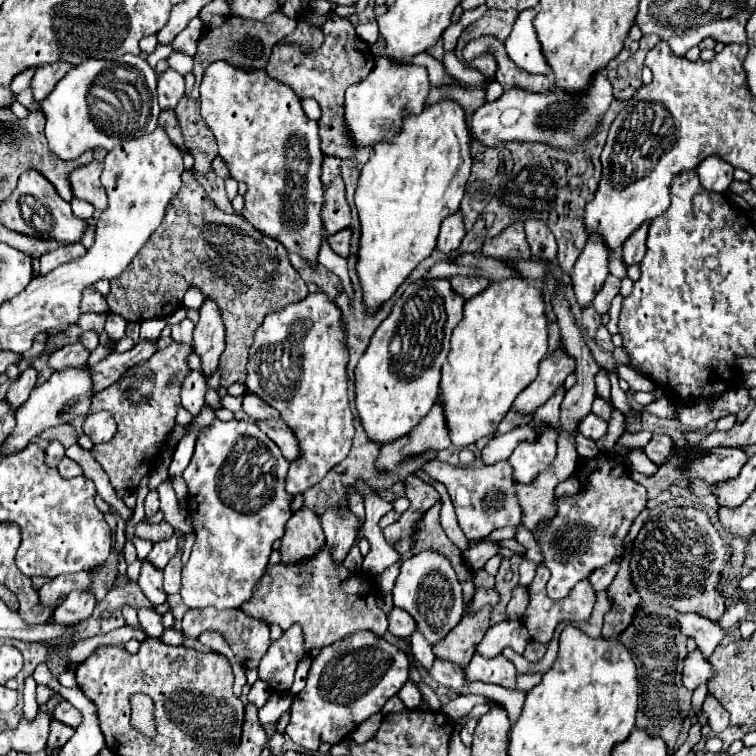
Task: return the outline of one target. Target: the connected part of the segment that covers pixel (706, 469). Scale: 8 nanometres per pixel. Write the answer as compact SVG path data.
M714 449L712 453L704 455L702 459L694 459L688 465L690 479L704 479L704 481L716 481L722 483L726 479L734 479L738 475L740 467L746 465L746 451L744 449Z

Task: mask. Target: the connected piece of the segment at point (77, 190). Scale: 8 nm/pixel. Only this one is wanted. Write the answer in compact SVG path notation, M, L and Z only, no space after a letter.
M92 161L70 173L70 185L72 185L74 197L90 201L98 211L104 211L106 209L106 191L102 191L100 175L102 175L102 163Z

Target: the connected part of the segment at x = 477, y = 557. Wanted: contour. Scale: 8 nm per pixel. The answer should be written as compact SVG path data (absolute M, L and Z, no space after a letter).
M488 541L488 543L478 543L472 551L466 551L464 559L470 561L472 569L482 569L484 563L496 553L498 553L498 545L494 545L494 541Z

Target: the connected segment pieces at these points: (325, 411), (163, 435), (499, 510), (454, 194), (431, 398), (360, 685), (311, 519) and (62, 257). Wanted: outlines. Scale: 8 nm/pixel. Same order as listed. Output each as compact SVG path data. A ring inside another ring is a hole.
M312 293L306 299L278 311L264 319L264 325L254 337L254 345L248 357L248 379L246 387L264 399L268 405L280 411L286 425L296 433L300 441L300 459L290 463L286 477L286 491L292 495L304 493L314 483L318 483L334 465L338 465L352 447L354 437L354 415L348 401L348 345L346 329L342 327L342 311L326 293Z
M172 343L166 349L156 351L148 361L142 361L118 383L112 387L106 387L106 391L100 391L92 399L92 409L106 409L112 411L118 433L108 441L92 447L94 459L102 465L102 469L108 473L110 483L116 491L134 491L140 481L150 475L150 471L156 467L156 459L164 443L168 441L172 429L174 429L174 417L180 407L180 391L182 381L188 377L188 355L192 349L184 343ZM176 373L176 381L170 383L170 377Z
M426 461L422 467L432 479L446 485L450 499L456 509L458 523L468 539L480 539L492 533L494 529L506 527L506 525L518 525L522 519L518 499L514 495L514 479L512 479L512 467L508 461L500 461L496 465L488 465L482 469L476 467L452 467L442 461Z
M442 99L426 105L420 115L406 115L402 131L390 143L374 147L356 189L362 225L358 277L370 311L388 301L414 267L432 253L442 219L458 211L474 161L470 143L464 109L452 99Z
M418 279L414 281L402 297L394 303L390 315L380 323L374 331L368 349L360 357L354 377L356 377L356 409L362 419L362 425L368 433L368 439L376 443L392 443L394 439L406 435L438 401L440 395L440 377L442 363L450 351L450 335L452 329L462 321L462 307L466 299L462 299L452 287L448 279Z
M358 631L324 647L312 659L306 687L292 701L286 735L306 753L316 753L322 743L344 741L362 721L380 713L384 703L408 681L408 673L406 653L372 631Z
M298 509L286 523L286 533L282 537L282 561L294 563L312 557L324 543L320 517L310 509Z
M72 243L72 245L62 245L54 251L48 251L48 255L42 255L40 257L40 273L46 275L50 273L52 269L56 269L58 265L66 263L66 261L72 261L72 259L78 259L86 253L86 249L82 243Z

